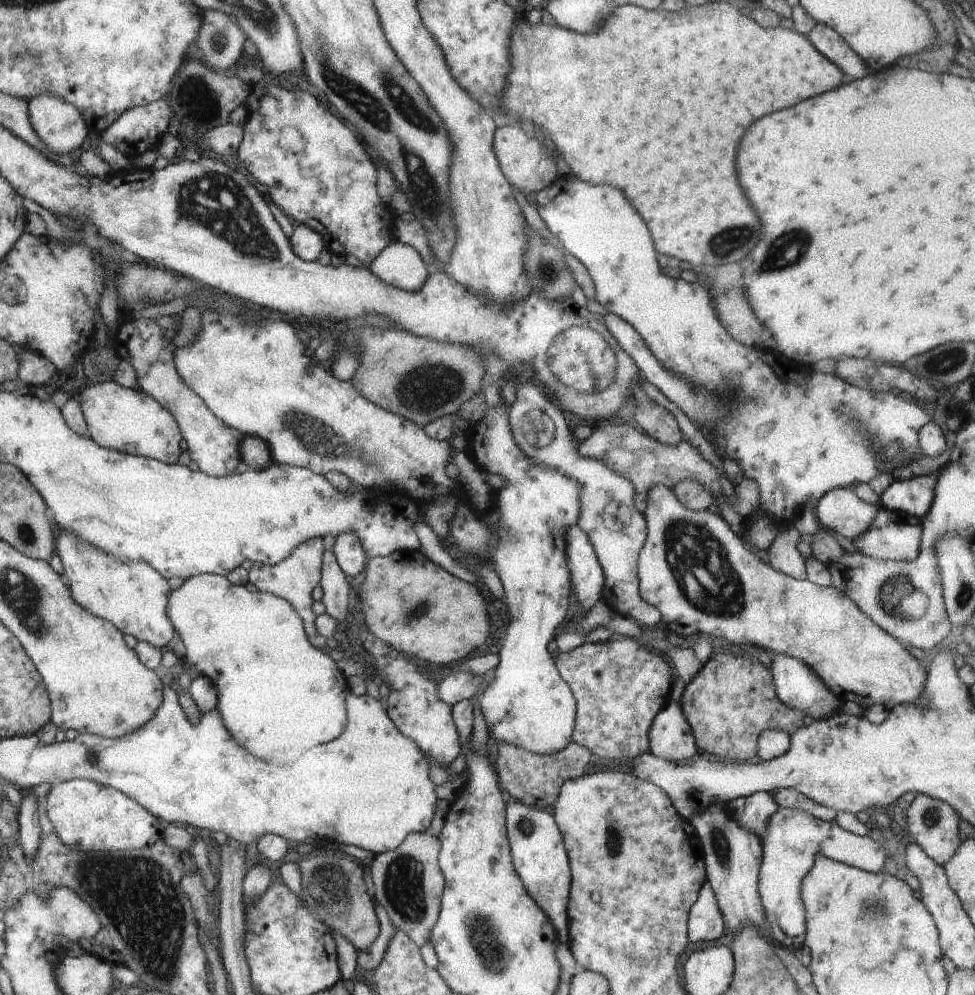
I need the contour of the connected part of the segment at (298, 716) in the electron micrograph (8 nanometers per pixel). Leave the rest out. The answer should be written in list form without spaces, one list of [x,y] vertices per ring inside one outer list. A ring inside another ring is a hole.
[[[202,573],[186,579],[180,588],[173,590],[169,594],[166,614],[169,616],[174,630],[180,635],[182,644],[185,646],[186,650],[183,661],[186,670],[192,673],[193,676],[198,675],[207,678],[207,680],[214,685],[218,701],[217,711],[220,713],[222,724],[230,733],[231,738],[236,741],[236,744],[246,749],[257,759],[288,764],[296,760],[299,755],[298,752],[292,750],[292,748],[308,750],[308,748],[312,748],[312,746],[316,746],[316,744],[326,744],[326,742],[330,742],[330,740],[336,740],[336,738],[342,734],[342,730],[344,730],[344,726],[346,726],[347,723],[346,697],[350,694],[347,677],[336,667],[336,662],[332,660],[331,656],[310,644],[303,620],[287,600],[270,593],[260,591],[250,592],[244,585],[233,585],[226,577]],[[280,752],[286,752],[286,754],[282,756],[284,760],[282,760],[282,758],[276,758]]]

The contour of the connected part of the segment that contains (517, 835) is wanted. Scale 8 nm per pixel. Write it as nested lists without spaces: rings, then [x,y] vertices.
[[[525,803],[505,804],[505,825],[509,836],[514,868],[521,878],[526,892],[542,909],[556,929],[559,942],[569,942],[567,906],[571,887],[571,868],[554,815],[544,808],[529,807]]]

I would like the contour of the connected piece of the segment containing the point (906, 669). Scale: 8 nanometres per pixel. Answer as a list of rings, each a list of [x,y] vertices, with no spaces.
[[[652,485],[647,490],[646,510],[643,512],[643,515],[647,526],[647,537],[642,550],[639,552],[639,593],[647,603],[654,605],[659,610],[661,622],[664,622],[663,628],[670,633],[673,639],[682,641],[685,638],[698,638],[702,632],[712,635],[713,637],[724,636],[724,638],[728,638],[730,642],[740,644],[748,650],[759,647],[770,655],[786,655],[795,658],[814,670],[825,682],[825,685],[833,693],[837,693],[842,703],[845,703],[847,700],[853,700],[863,709],[872,705],[882,705],[892,709],[897,704],[914,702],[921,697],[922,691],[925,689],[924,682],[927,681],[927,672],[920,666],[919,660],[907,651],[905,645],[897,638],[890,636],[885,630],[882,630],[877,624],[874,624],[874,622],[850,600],[850,597],[846,596],[841,590],[832,586],[823,587],[821,585],[815,585],[808,580],[799,581],[784,573],[774,571],[773,566],[762,562],[756,554],[750,552],[750,550],[744,546],[744,540],[728,526],[728,523],[715,508],[703,511],[687,509],[686,506],[678,500],[673,489],[669,489],[667,486]]]

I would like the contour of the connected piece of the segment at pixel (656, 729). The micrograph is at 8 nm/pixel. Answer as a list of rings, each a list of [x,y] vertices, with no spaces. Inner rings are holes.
[[[669,700],[667,705],[658,711],[658,714],[652,721],[649,733],[649,751],[655,757],[668,759],[669,761],[682,762],[688,758],[695,758],[698,752],[693,730],[688,724],[681,706],[676,702]]]

